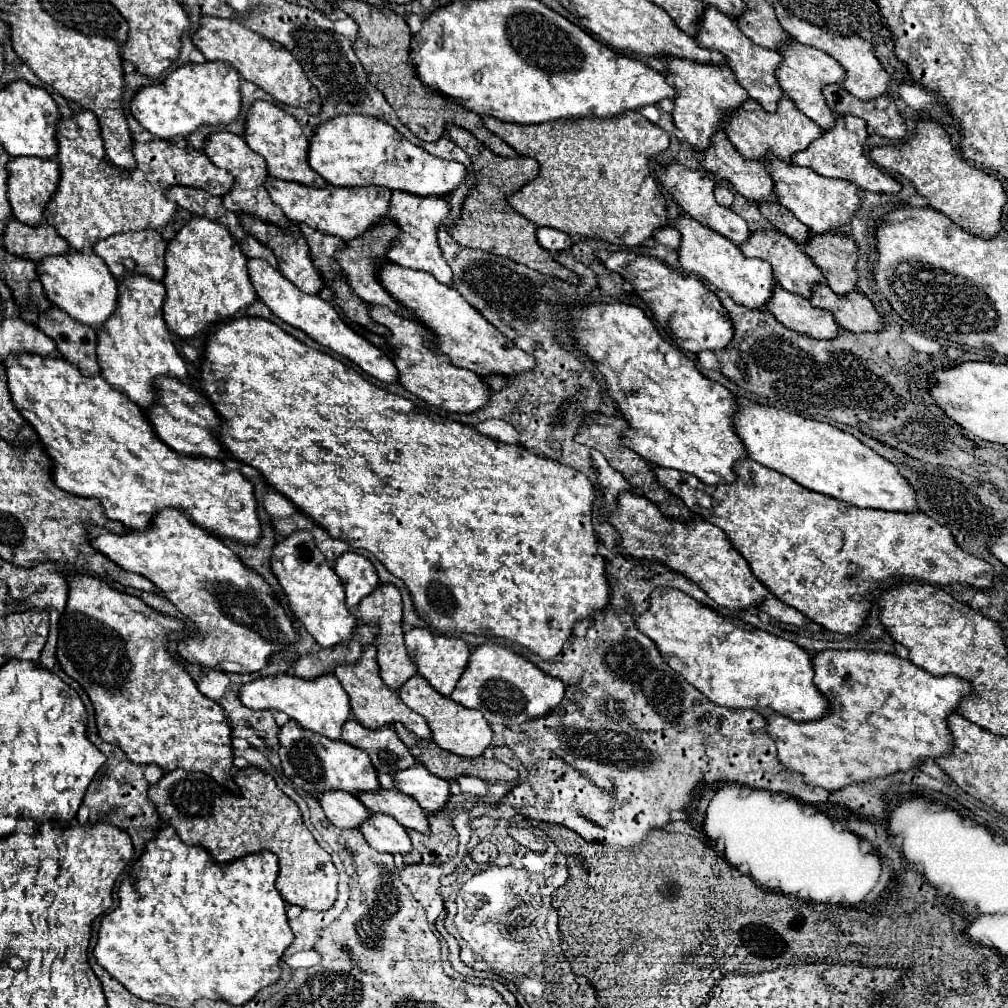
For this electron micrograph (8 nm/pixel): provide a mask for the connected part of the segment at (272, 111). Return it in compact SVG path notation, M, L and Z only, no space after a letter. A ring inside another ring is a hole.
M256 101L250 109L248 121L246 121L246 143L260 153L266 163L268 163L268 173L274 179L282 179L282 181L296 181L302 185L312 185L312 187L326 187L326 179L322 179L316 171L310 169L308 165L308 147L310 147L310 139L304 135L300 123L286 113L284 109L280 109L274 103L268 101Z

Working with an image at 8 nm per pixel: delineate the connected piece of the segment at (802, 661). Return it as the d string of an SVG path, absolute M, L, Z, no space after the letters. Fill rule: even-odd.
M654 589L650 609L636 627L660 649L662 659L710 701L728 709L776 711L792 721L818 721L830 711L828 699L812 683L812 657L792 641L726 619L678 589Z

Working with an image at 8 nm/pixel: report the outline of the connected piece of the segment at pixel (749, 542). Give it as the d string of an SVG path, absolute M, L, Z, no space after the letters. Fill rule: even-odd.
M740 459L734 465L738 481L732 485L704 485L700 479L676 469L652 467L658 481L678 495L690 511L704 517L708 523L720 527L732 545L748 561L752 573L772 591L780 601L804 613L810 621L842 635L856 635L866 627L872 607L872 581L920 581L936 585L970 585L974 589L990 589L994 569L990 563L976 559L960 547L946 527L938 525L924 513L886 513L878 509L858 509L844 501L832 499L800 487L786 475L764 467L752 459Z

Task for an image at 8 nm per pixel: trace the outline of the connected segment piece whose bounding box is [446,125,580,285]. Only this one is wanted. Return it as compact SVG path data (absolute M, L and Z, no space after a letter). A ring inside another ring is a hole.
M448 125L446 127L448 135L452 137L452 141L462 147L468 157L472 159L474 171L478 175L478 187L474 187L470 191L470 195L464 201L464 209L462 209L462 217L454 227L448 227L452 239L464 247L470 249L482 249L494 255L502 255L502 257L510 257L516 263L522 263L534 271L540 271L544 275L568 281L568 283L580 283L580 277L576 273L572 273L570 269L562 267L552 255L550 251L546 251L538 239L536 239L536 227L524 219L522 215L518 215L510 205L508 205L508 197L514 195L514 191L518 191L520 187L524 187L526 183L530 183L538 171L540 165L536 159L528 159L528 157L518 157L518 159L508 159L508 157L498 157L494 155L488 147L484 147L474 135L470 135L470 131L458 127L458 125Z

